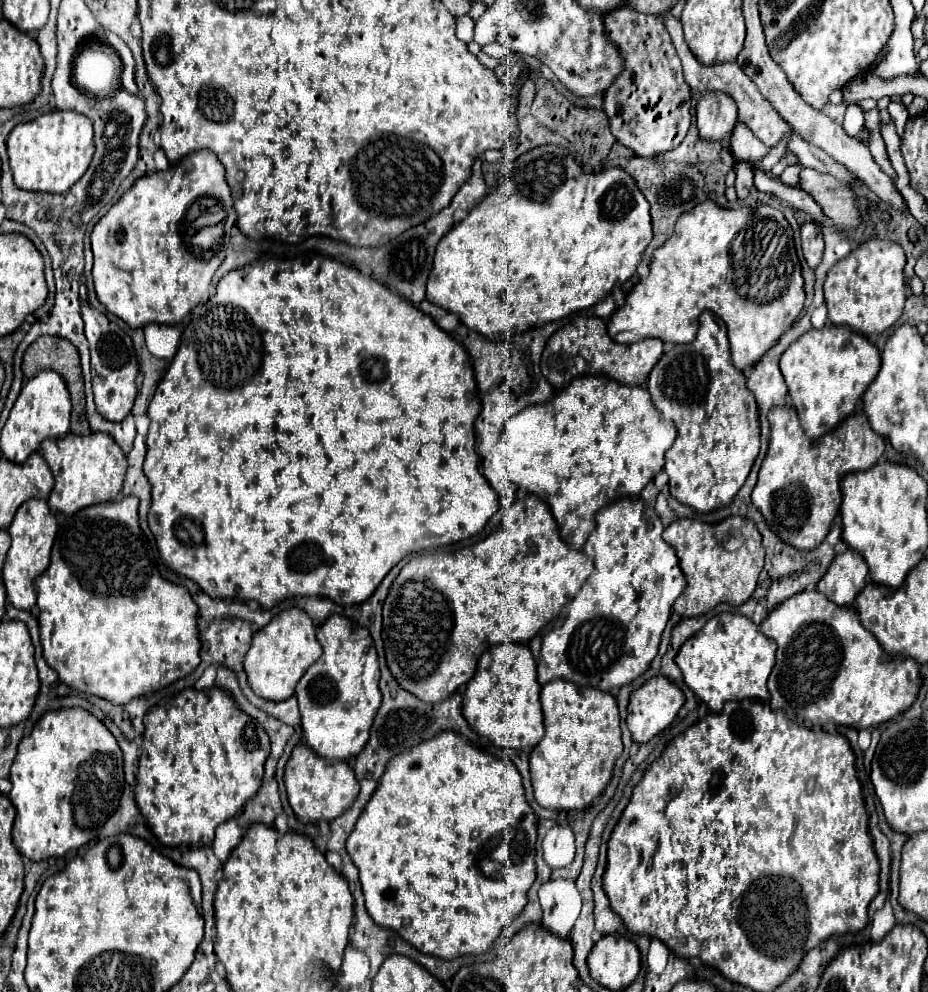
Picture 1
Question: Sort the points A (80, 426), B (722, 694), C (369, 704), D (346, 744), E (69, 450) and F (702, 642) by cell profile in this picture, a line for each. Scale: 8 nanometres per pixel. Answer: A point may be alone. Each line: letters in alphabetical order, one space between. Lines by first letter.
A
B F
C D
E

